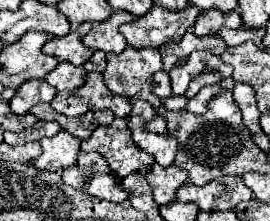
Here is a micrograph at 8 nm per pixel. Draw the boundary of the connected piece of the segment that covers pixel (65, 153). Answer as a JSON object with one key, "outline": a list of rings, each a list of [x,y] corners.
{"outline":[[[66,129],[56,133],[54,137],[40,139],[42,155],[34,159],[34,167],[40,170],[58,171],[68,165],[74,165],[80,153],[80,139],[70,135]]]}

